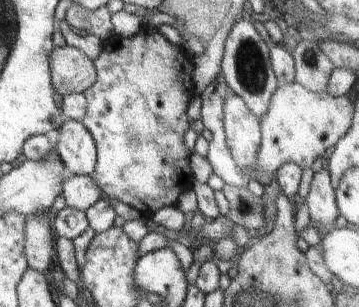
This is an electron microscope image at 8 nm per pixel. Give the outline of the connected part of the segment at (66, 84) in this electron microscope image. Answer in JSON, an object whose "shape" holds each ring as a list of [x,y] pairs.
{"shape":[[[67,45],[65,48],[54,48],[48,61],[51,86],[61,98],[85,92],[95,84],[97,73],[94,60],[89,60],[75,47]]]}

